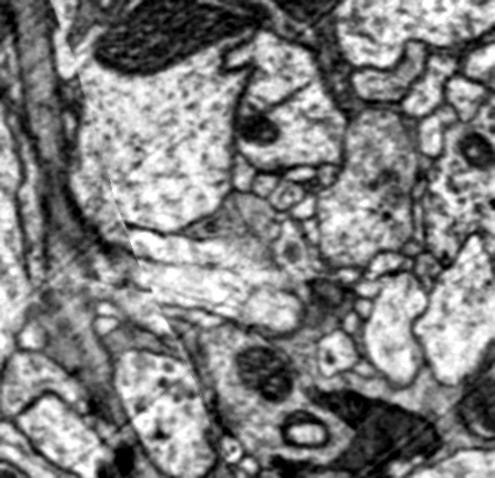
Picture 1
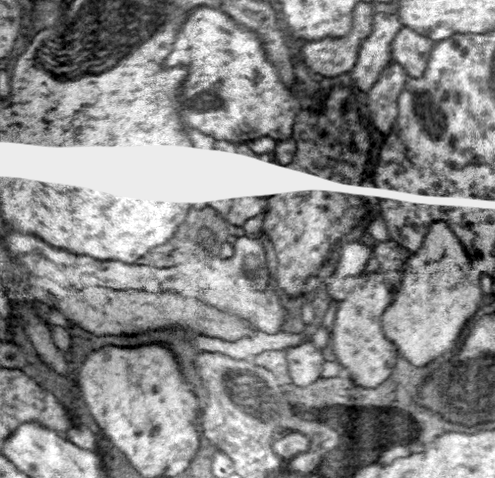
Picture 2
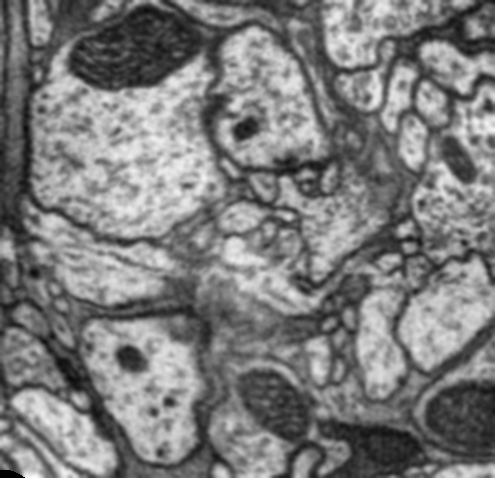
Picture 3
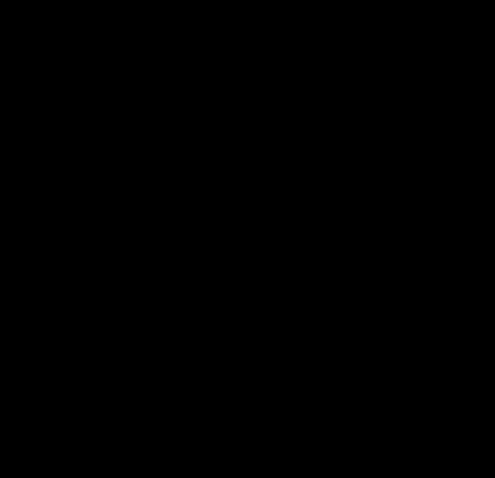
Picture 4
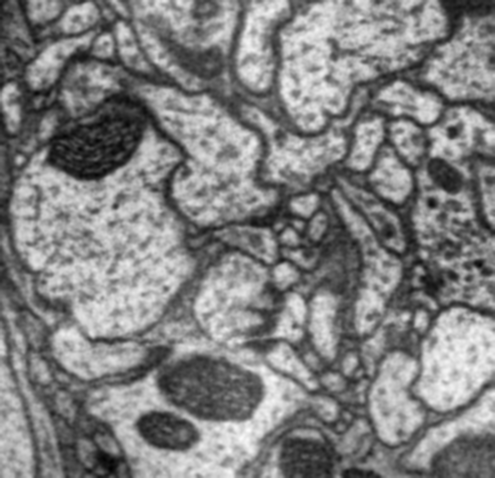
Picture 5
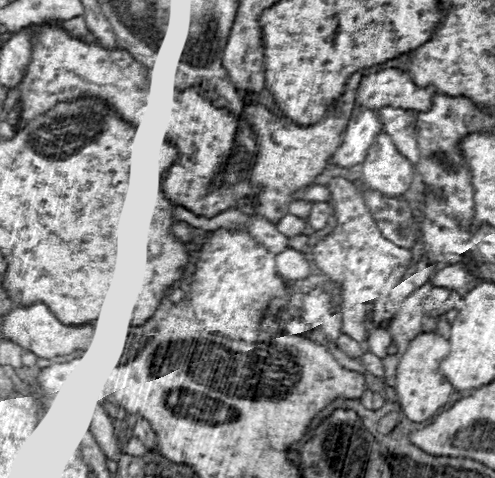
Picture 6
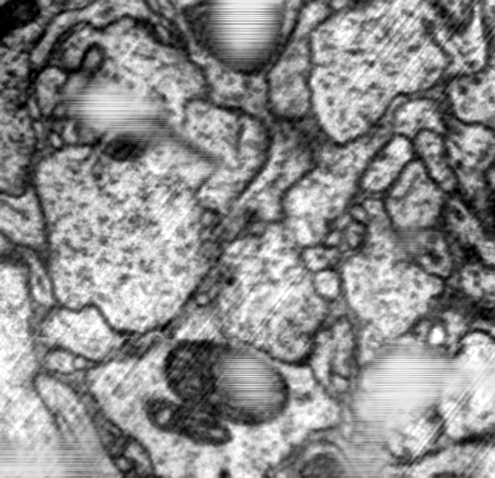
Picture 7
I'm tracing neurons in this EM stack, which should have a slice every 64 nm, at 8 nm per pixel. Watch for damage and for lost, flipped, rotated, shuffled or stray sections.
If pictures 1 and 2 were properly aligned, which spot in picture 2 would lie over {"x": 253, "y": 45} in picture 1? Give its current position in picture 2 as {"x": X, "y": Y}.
{"x": 198, "y": 32}

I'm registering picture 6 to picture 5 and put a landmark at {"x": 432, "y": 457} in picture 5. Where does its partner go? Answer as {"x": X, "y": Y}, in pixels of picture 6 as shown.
{"x": 457, "y": 430}

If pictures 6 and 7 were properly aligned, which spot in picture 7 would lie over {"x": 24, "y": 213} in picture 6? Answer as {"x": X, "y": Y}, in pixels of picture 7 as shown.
{"x": 85, "y": 216}

